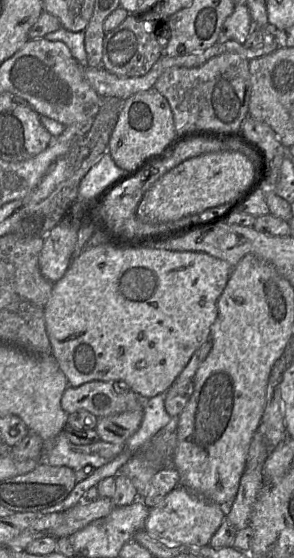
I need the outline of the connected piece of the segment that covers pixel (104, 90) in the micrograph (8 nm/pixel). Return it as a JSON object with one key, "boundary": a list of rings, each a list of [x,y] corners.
{"boundary":[[[273,36],[266,37],[266,42],[258,49],[251,50],[247,49],[243,46],[243,44],[238,43],[236,41],[227,41],[224,43],[215,43],[211,47],[200,51],[198,53],[188,54],[188,55],[182,55],[178,57],[160,57],[156,63],[152,66],[150,71],[141,76],[141,77],[120,77],[115,74],[112,74],[108,71],[106,71],[104,68],[92,68],[87,65],[84,65],[84,74],[85,77],[90,84],[90,86],[97,92],[97,94],[101,98],[118,98],[120,100],[126,100],[130,96],[138,93],[147,91],[149,89],[152,89],[154,87],[154,84],[156,83],[157,79],[168,69],[176,68],[176,67],[185,67],[185,68],[192,68],[197,67],[205,63],[207,60],[214,56],[218,56],[223,53],[234,53],[237,54],[247,60],[252,60],[253,58],[260,58],[261,56],[265,56],[266,54],[270,54],[274,52],[278,47],[275,39]]]}

